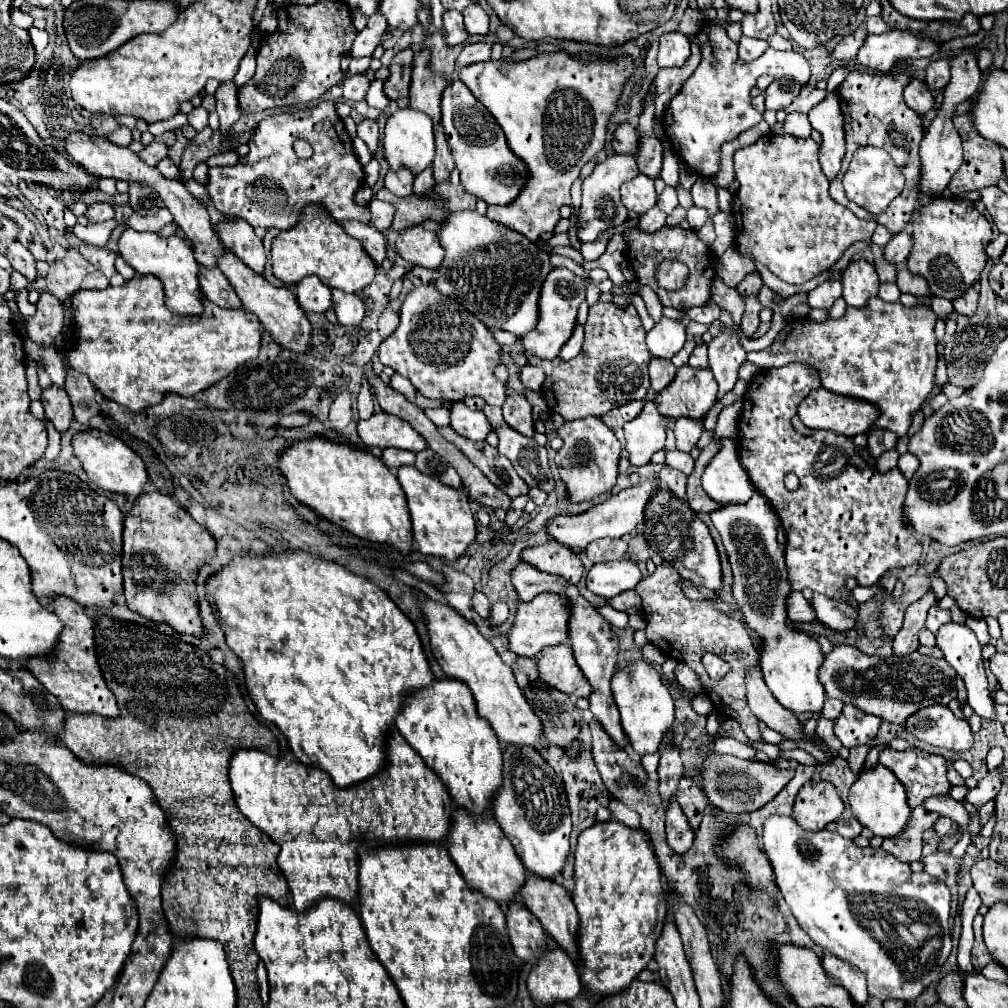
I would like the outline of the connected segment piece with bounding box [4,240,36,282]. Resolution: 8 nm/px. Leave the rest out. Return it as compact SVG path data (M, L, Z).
M18 240L16 242L8 242L8 250L4 254L10 260L10 264L12 264L14 270L18 270L20 274L24 274L28 278L28 282L34 282L34 278L36 278L34 256L28 252L26 246L22 246Z

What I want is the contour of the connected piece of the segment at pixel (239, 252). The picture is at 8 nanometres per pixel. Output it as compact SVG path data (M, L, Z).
M226 218L226 222L218 224L218 232L220 232L220 240L224 242L224 246L232 248L232 252L244 264L248 264L256 274L264 272L264 266L266 266L264 246L262 246L262 240L256 238L248 222Z

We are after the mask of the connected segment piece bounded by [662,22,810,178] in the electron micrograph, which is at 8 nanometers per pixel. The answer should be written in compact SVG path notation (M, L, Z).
M706 22L704 28L694 36L694 42L702 52L700 64L664 110L662 128L674 152L690 166L690 170L702 178L708 178L716 176L720 170L722 144L734 140L762 120L762 114L750 104L750 90L756 86L756 80L760 76L771 75L775 79L790 78L805 85L810 80L810 68L807 60L798 52L780 52L774 48L768 48L758 60L744 62L738 56L738 44L732 42L724 28L720 28L716 22Z

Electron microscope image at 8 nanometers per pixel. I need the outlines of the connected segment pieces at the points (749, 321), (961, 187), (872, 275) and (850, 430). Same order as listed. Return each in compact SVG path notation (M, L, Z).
M750 300L746 304L746 310L744 310L744 316L742 316L742 322L740 322L740 328L742 328L742 334L746 338L752 338L754 332L758 330L760 326L760 318L758 318L758 312L760 312L760 304Z
M968 114L954 116L954 126L962 138L964 162L952 176L948 190L954 196L962 196L964 192L982 190L988 186L996 186L1002 178L1002 152L1000 146L984 140L976 134L972 120Z
M860 258L848 264L848 268L842 274L842 284L844 284L842 298L846 300L846 304L860 308L866 304L868 298L878 294L880 282L878 282L874 266L868 260Z
M818 388L818 390L812 390L808 394L808 398L804 398L804 402L798 406L798 416L808 428L836 430L838 434L848 434L848 438L852 438L856 434L868 432L880 414L878 414L876 406L872 406L870 402L864 402L860 398L848 398L848 396L832 394L830 390Z

